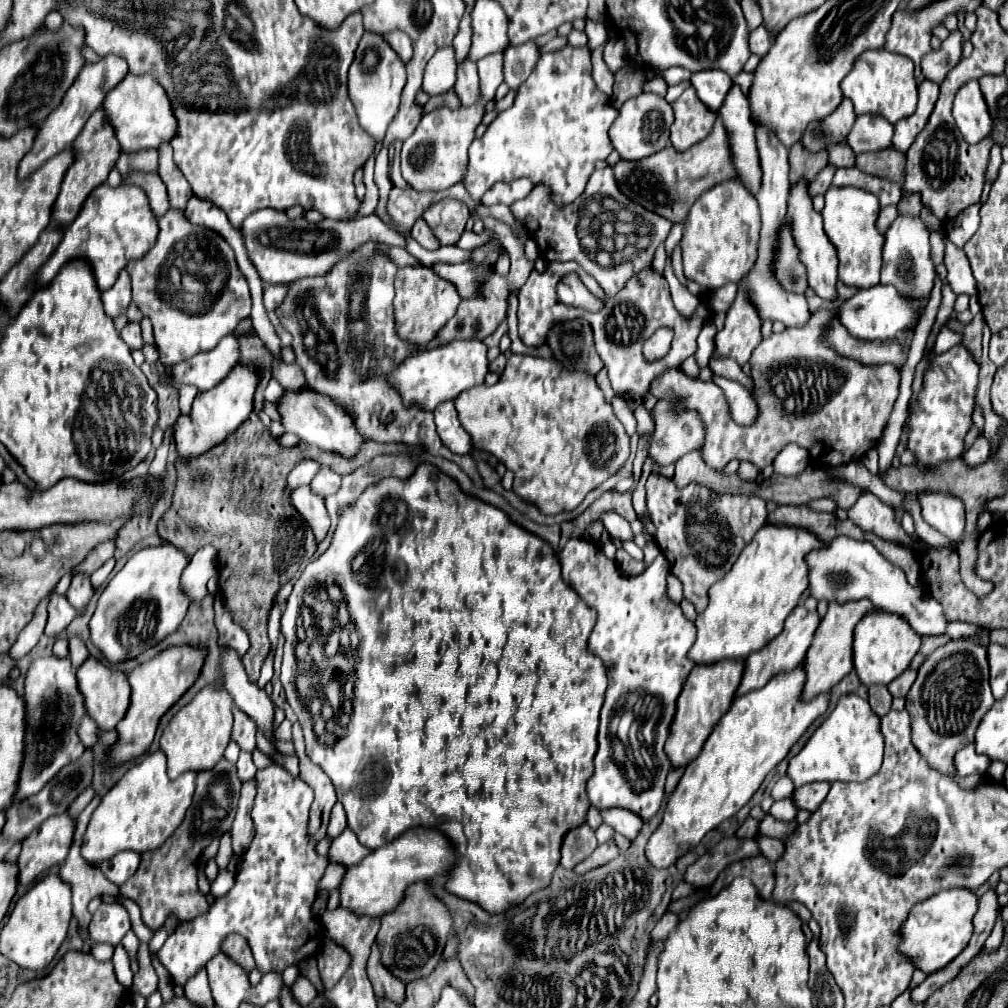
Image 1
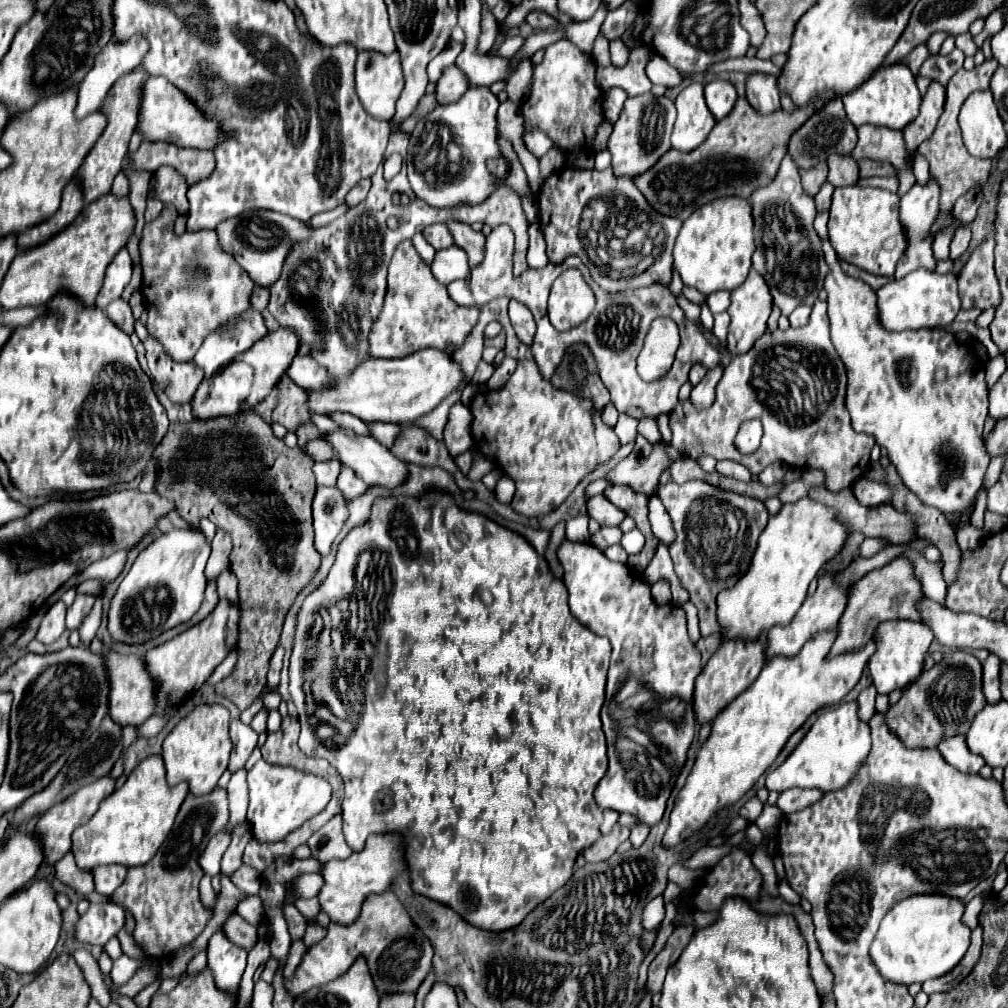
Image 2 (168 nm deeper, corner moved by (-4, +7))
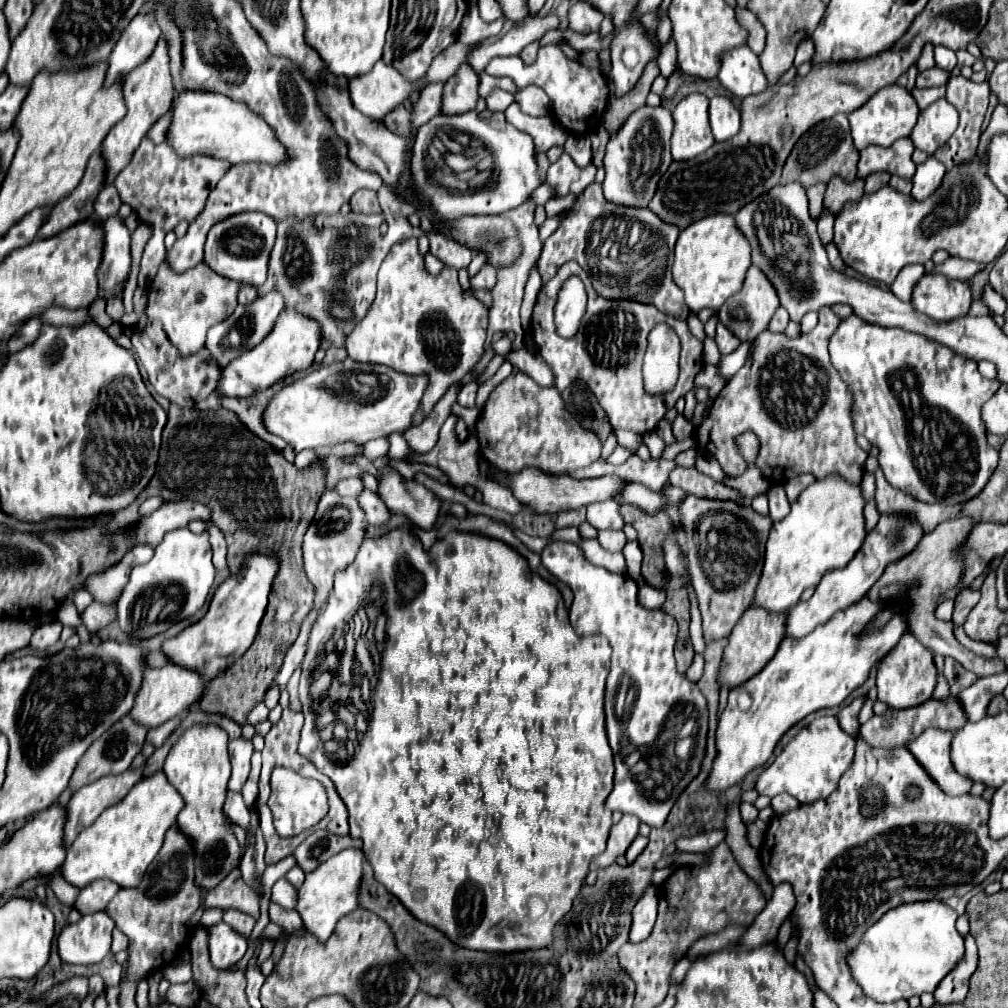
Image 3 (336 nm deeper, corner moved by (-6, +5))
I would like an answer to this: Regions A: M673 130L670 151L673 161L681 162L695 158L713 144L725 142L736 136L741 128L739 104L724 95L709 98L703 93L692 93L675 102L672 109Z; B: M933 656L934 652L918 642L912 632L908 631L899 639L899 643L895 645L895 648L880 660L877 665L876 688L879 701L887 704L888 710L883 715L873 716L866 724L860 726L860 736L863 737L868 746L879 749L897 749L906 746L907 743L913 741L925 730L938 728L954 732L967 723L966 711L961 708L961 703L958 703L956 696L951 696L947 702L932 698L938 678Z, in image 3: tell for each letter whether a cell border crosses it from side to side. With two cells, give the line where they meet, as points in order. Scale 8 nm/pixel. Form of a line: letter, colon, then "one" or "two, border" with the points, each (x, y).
A: two, border (710, 99), (707, 107), (708, 124), (712, 137), (716, 142)
B: two, border (932, 698), (912, 707), (888, 709)

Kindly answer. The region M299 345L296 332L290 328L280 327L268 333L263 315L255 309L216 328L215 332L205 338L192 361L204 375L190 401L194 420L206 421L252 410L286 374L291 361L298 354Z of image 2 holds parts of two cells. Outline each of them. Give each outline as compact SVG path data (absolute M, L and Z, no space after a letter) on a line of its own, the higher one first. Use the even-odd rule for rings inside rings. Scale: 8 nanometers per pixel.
M250 309L250 311L232 318L231 321L227 321L227 324L216 328L215 332L209 334L195 354L192 364L203 371L204 380L209 380L218 372L223 371L223 368L226 368L237 355L242 355L242 352L246 352L256 342L263 339L267 333L263 315L260 311Z
M280 327L275 332L267 333L249 350L237 355L223 371L199 383L190 401L194 420L206 421L218 416L236 415L245 410L252 410L272 392L280 378L286 374L291 361L298 354L299 345L300 340L296 332L290 328Z

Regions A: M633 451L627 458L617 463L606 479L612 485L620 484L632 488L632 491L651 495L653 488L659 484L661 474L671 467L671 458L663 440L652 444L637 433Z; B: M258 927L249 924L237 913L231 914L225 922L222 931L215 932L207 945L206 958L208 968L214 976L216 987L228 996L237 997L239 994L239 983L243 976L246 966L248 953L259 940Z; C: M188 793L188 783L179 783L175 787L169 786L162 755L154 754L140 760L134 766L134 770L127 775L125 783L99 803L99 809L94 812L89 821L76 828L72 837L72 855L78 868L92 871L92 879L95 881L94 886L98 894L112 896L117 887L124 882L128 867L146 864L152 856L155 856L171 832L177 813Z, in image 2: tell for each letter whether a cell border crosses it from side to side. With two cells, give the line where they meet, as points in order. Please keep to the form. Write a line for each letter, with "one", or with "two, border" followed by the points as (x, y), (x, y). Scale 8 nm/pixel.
A: one
B: two, border (222, 930), (229, 940), (242, 947), (246, 952)
C: two, border (127, 867), (122, 863), (108, 863), (98, 865), (92, 871)

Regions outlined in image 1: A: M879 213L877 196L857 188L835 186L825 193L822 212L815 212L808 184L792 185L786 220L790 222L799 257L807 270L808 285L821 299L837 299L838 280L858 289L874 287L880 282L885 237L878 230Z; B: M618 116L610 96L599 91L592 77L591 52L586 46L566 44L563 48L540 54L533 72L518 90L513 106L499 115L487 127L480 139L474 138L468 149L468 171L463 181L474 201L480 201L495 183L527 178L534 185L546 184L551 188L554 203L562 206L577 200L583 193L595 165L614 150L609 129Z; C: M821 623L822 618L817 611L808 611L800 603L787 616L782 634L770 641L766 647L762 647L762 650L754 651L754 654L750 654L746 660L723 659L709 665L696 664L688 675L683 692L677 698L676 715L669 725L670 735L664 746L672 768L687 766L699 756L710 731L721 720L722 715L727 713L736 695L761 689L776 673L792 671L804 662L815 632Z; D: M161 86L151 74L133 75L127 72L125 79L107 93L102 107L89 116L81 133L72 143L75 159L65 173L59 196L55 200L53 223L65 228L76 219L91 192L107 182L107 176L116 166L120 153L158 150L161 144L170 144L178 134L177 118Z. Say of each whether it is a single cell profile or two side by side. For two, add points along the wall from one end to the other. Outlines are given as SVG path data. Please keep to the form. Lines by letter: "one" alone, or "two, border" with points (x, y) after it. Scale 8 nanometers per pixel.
A: two, border (821, 213), (824, 234), (835, 249), (838, 279)
B: one
C: two, border (746, 660), (742, 677), (736, 688), (736, 694)
D: two, border (102, 107), (113, 129), (122, 151)

